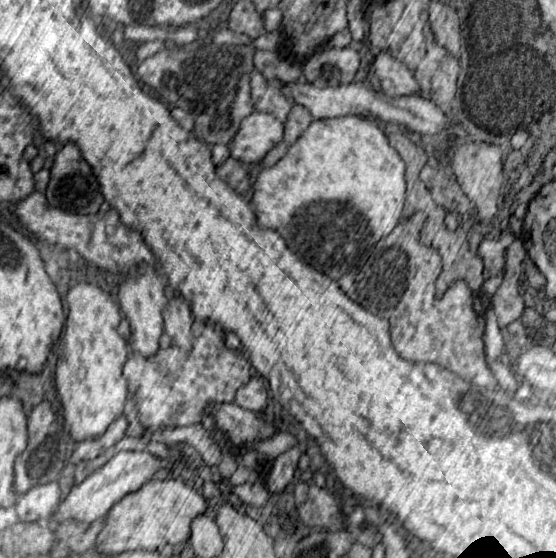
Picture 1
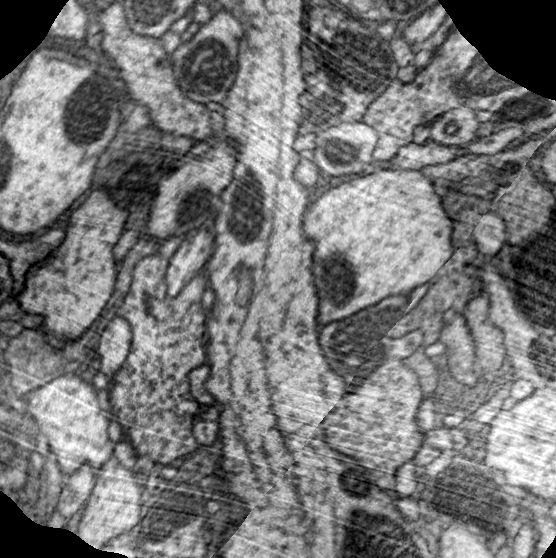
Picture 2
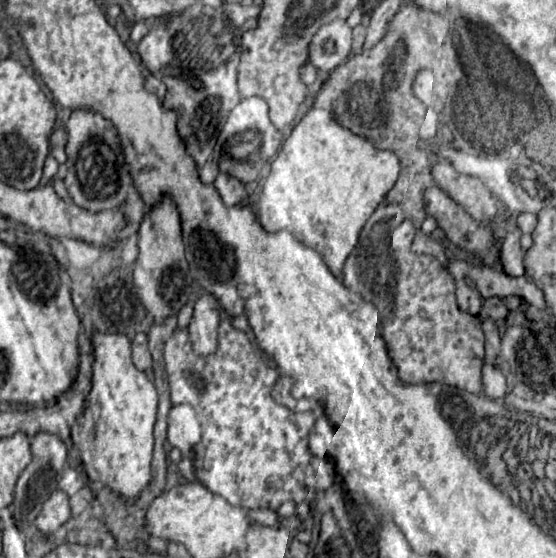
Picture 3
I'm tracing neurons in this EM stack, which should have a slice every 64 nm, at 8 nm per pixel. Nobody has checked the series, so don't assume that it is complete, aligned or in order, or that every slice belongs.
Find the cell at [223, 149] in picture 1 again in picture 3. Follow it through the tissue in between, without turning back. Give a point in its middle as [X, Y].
[209, 170]

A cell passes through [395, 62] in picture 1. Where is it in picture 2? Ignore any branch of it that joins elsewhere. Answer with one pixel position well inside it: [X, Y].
[488, 231]

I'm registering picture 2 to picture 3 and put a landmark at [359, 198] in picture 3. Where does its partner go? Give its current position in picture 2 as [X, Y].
[389, 276]

